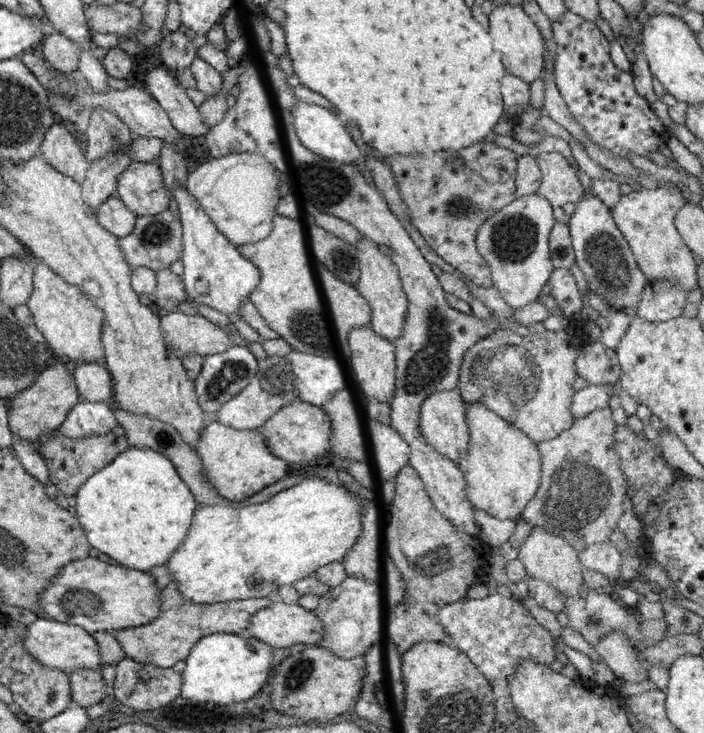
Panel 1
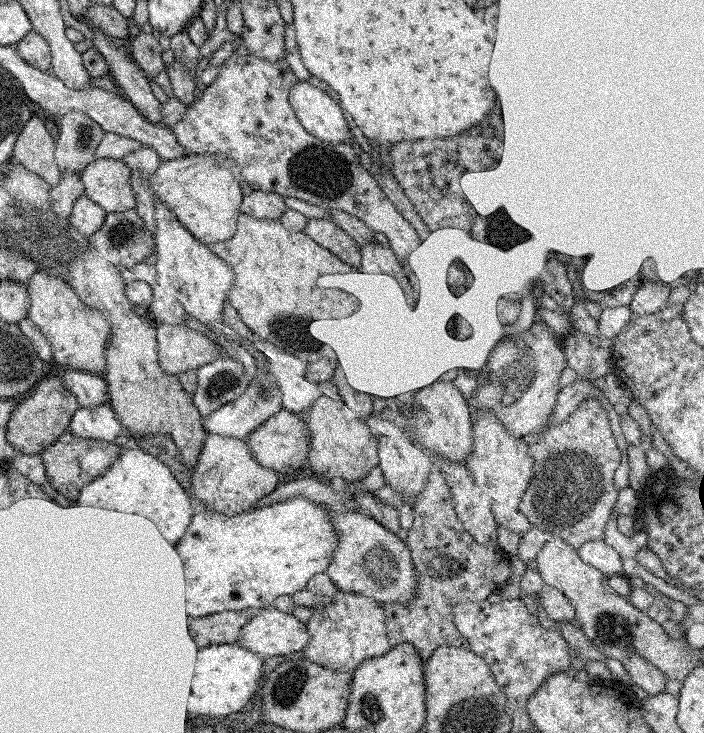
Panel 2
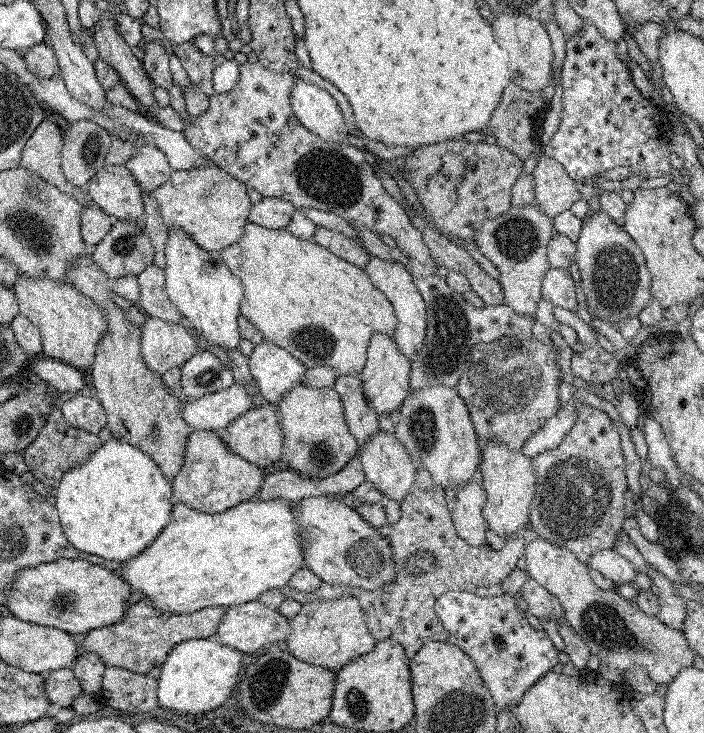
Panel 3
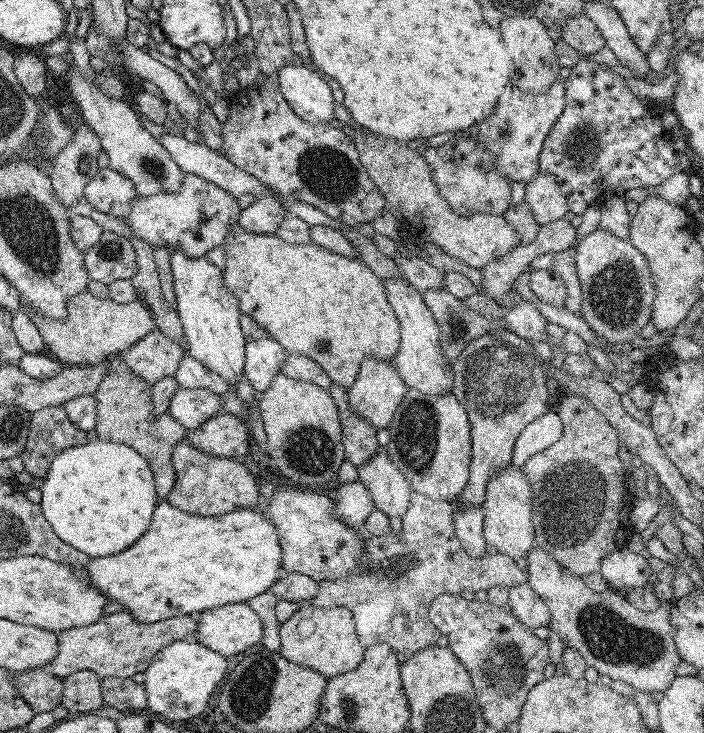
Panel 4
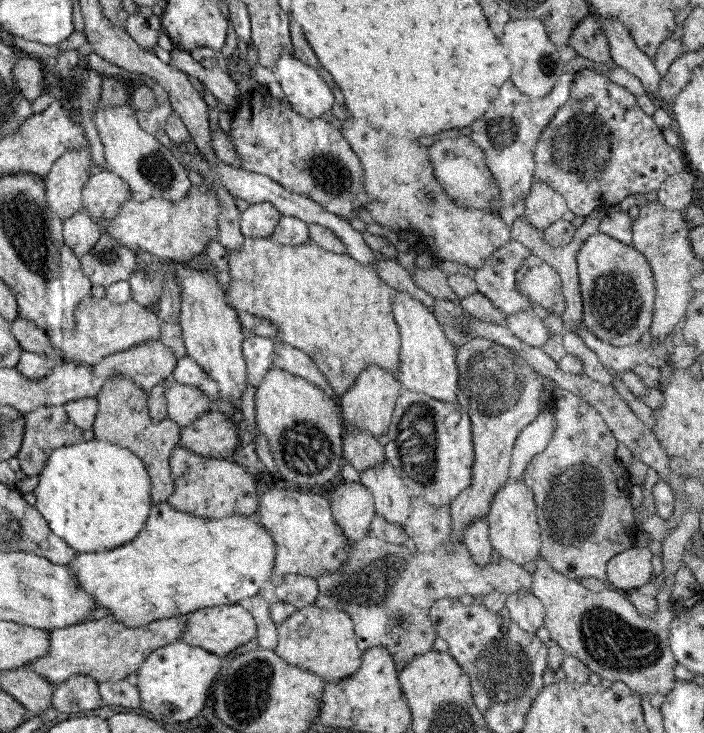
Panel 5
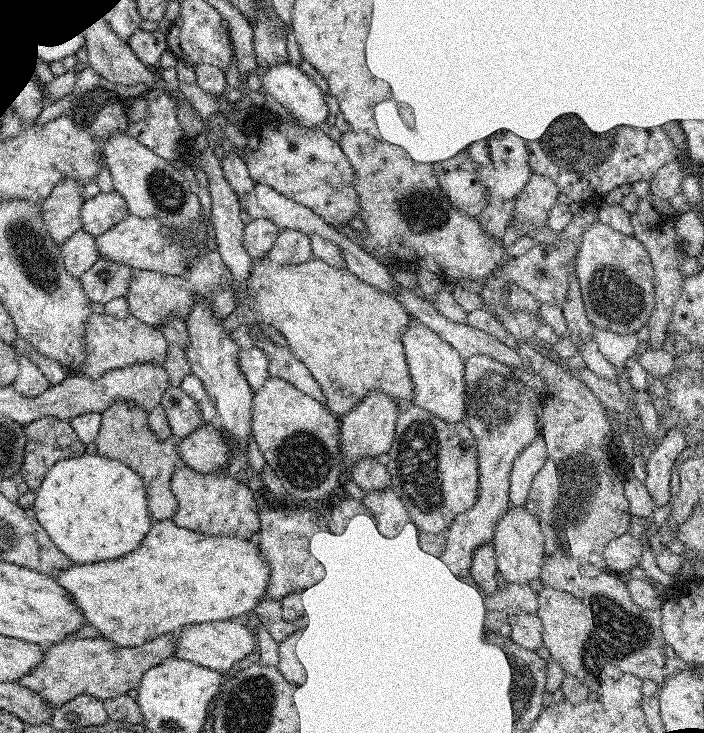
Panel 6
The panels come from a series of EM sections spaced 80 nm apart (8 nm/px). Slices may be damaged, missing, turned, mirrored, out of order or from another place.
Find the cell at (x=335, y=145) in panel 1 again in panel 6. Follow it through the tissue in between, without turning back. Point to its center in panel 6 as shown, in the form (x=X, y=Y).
(x=305, y=101)

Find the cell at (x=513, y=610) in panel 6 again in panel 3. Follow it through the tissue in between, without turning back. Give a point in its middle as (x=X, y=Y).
(x=430, y=559)

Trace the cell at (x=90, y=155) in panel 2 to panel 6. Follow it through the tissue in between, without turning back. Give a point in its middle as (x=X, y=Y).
(x=63, y=211)

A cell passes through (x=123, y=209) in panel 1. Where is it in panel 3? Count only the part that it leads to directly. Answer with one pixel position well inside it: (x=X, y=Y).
(x=96, y=224)

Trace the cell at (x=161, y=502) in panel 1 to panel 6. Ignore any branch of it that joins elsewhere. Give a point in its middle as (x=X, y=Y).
(x=96, y=509)

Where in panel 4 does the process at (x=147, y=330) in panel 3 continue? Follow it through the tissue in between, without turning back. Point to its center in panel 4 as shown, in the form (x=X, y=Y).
(x=155, y=357)

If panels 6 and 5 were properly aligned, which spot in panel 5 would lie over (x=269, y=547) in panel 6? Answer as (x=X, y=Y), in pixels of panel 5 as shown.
(x=266, y=532)

